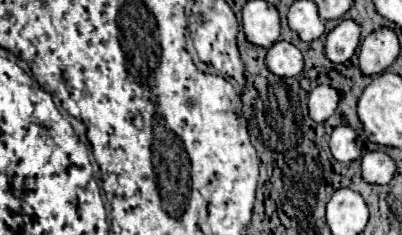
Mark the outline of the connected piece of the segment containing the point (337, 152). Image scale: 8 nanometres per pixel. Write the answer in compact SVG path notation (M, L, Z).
M338 125L332 131L330 139L330 151L336 161L340 163L350 163L362 155L360 143L358 143L358 133L350 125Z

